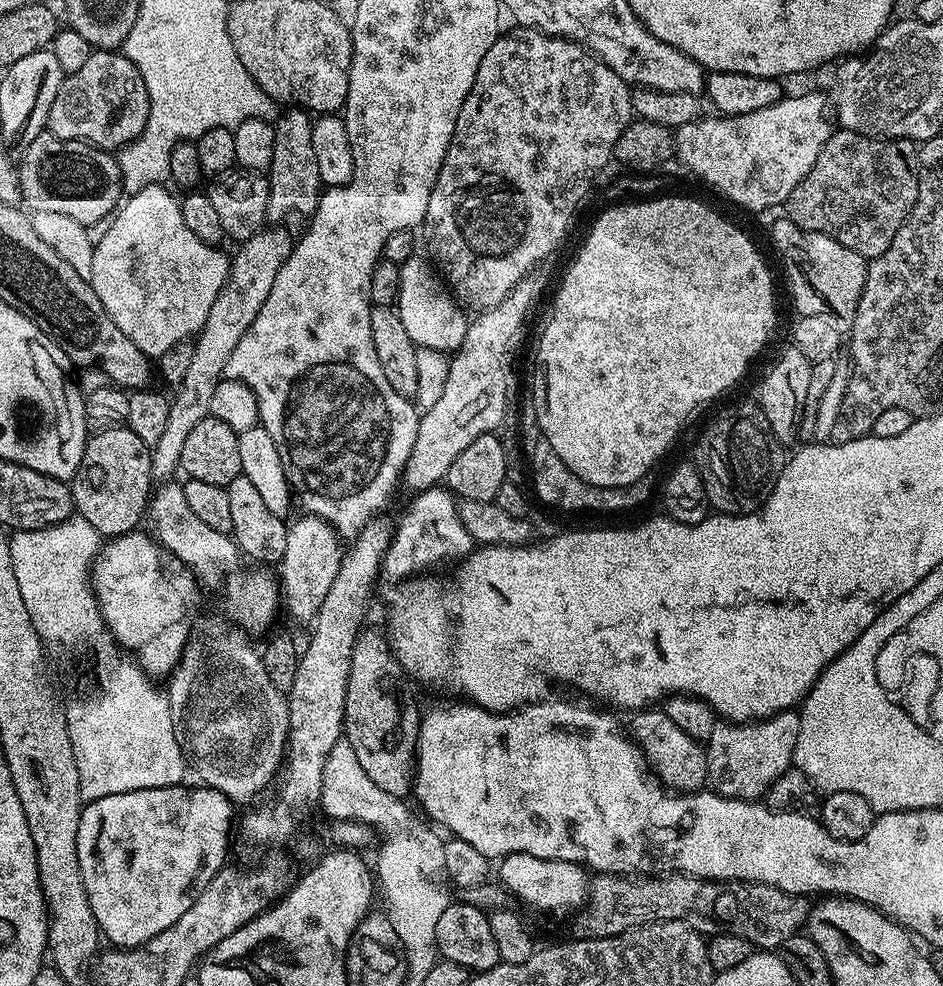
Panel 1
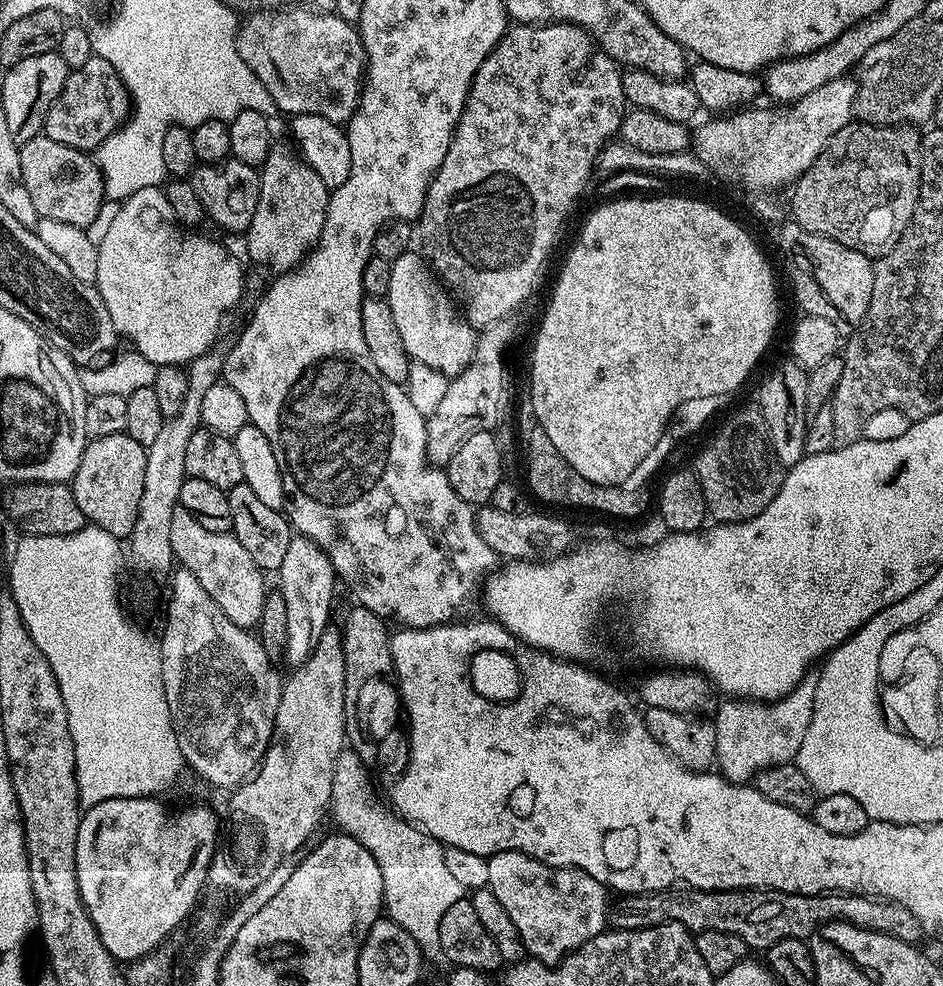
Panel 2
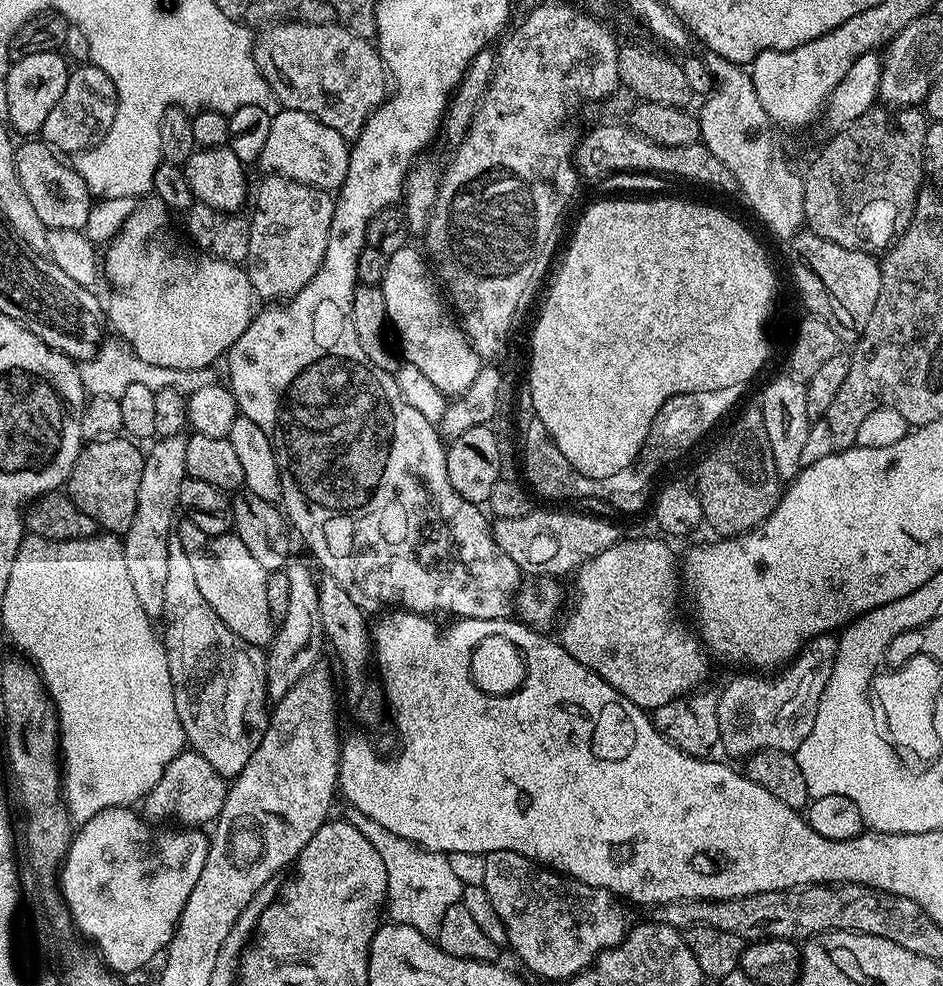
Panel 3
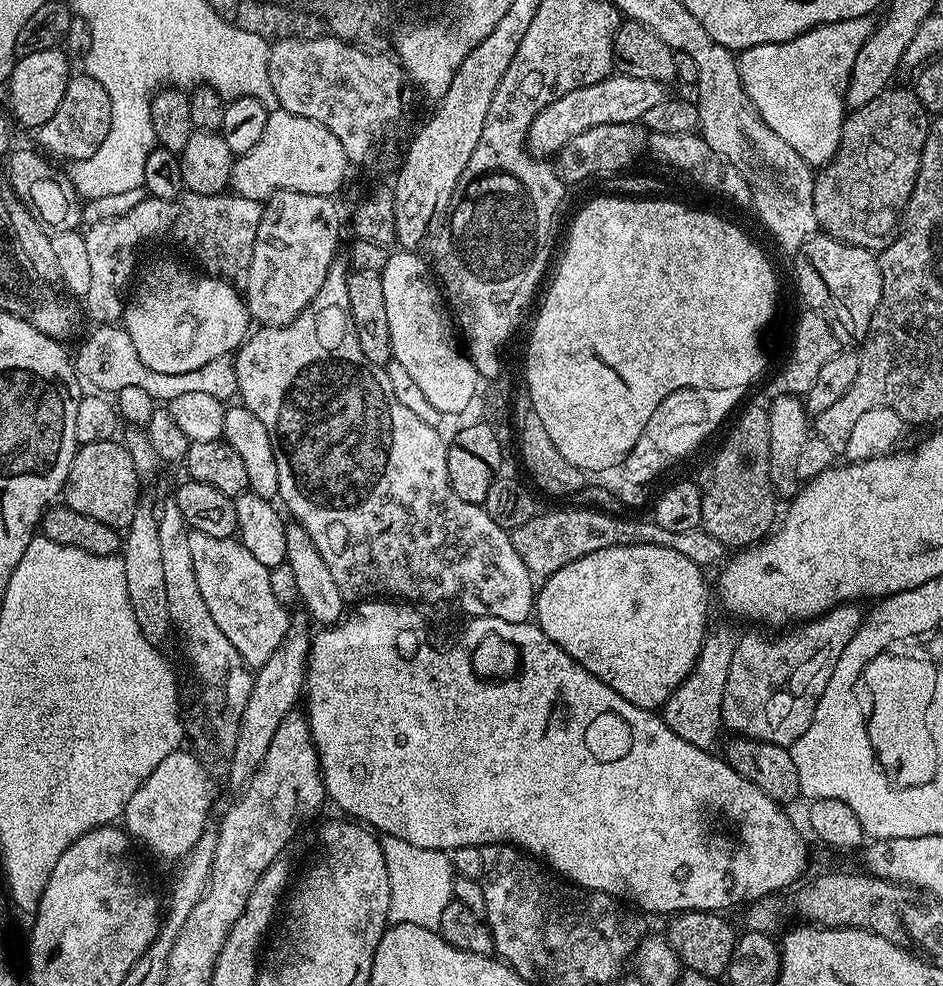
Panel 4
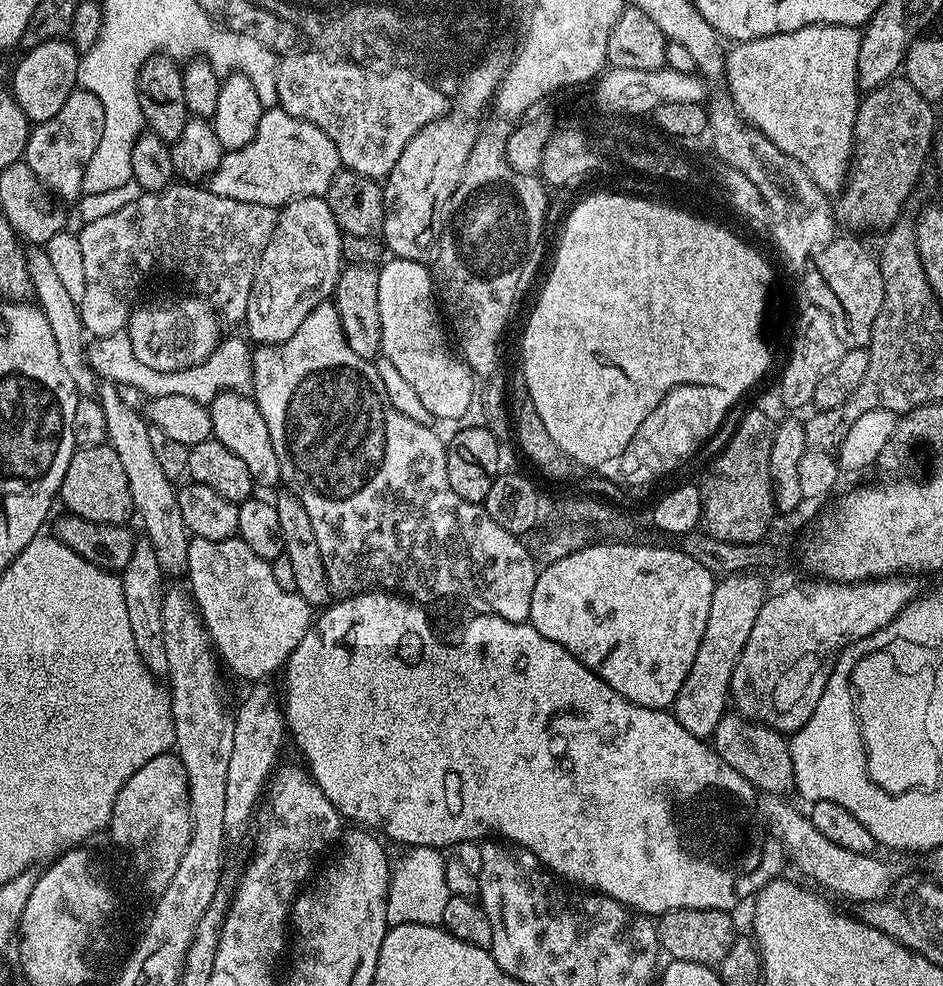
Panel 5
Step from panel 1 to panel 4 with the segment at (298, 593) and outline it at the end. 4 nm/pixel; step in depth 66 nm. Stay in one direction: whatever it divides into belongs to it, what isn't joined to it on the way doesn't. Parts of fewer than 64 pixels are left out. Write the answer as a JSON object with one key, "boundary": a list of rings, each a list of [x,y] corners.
{"boundary":[[[289,630],[282,638],[278,650],[274,650],[274,654],[270,654],[267,662],[255,669],[250,698],[242,714],[238,738],[236,744],[230,749],[232,761],[228,764],[228,780],[236,790],[243,789],[251,780],[262,758],[266,758],[266,750],[270,750],[274,730],[278,730],[278,726],[282,726],[282,718],[286,718],[297,707],[296,699],[299,696],[301,699],[306,688],[308,652],[311,648],[312,636],[309,633]]]}

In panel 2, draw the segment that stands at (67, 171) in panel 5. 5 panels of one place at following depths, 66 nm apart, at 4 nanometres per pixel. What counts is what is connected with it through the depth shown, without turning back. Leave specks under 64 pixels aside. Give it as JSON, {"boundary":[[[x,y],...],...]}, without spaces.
{"boundary":[[[95,54],[86,66],[71,69],[62,86],[62,94],[54,98],[44,116],[43,135],[81,150],[95,150],[110,134],[118,132],[130,115],[130,97],[119,74],[100,56]]]}

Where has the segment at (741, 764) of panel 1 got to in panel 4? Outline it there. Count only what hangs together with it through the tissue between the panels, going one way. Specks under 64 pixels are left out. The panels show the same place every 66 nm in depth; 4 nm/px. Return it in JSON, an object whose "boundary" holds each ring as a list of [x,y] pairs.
{"boundary":[[[855,603],[839,604],[829,612],[823,612],[814,620],[797,623],[789,627],[781,636],[767,636],[764,632],[748,632],[736,641],[734,658],[730,662],[730,674],[726,674],[726,694],[722,694],[723,727],[736,736],[745,736],[751,740],[774,742],[778,746],[788,748],[796,740],[810,730],[810,722],[816,716],[816,707],[820,701],[822,690],[826,690],[826,682],[830,682],[830,674],[834,674],[834,666],[838,666],[838,658],[842,658],[842,650],[850,646],[850,638],[862,623],[862,612]]]}

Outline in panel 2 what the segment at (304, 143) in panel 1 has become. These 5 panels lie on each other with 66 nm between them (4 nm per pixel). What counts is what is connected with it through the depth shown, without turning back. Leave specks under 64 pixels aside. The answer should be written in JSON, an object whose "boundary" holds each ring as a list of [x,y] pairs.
{"boundary":[[[273,143],[266,162],[260,165],[258,206],[250,222],[248,256],[256,264],[269,268],[272,274],[291,272],[316,247],[326,222],[330,190],[318,174],[291,147]]]}

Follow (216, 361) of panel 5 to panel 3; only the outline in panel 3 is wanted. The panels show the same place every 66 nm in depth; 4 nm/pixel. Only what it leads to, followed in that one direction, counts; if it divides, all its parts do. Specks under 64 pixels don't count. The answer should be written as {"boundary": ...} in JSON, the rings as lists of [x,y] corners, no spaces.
{"boundary":[[[105,339],[91,358],[79,361],[80,381],[89,397],[114,396],[118,398],[131,385],[137,384],[148,386],[153,392],[163,388],[178,388],[187,394],[198,390],[204,384],[217,383],[218,376],[215,376],[215,371],[212,368],[195,368],[189,372],[179,372],[166,366],[150,366],[150,362],[142,362],[142,358],[138,358],[138,354],[134,354],[132,347],[124,340],[111,339]]]}

